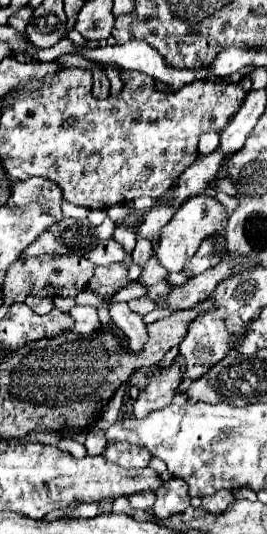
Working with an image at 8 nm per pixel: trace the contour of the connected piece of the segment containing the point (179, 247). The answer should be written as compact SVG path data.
M197 195L195 199L189 199L171 219L171 223L167 223L161 229L161 241L157 247L157 259L161 263L161 267L165 267L169 273L173 271L181 271L183 263L187 259L191 259L191 255L197 253L199 245L203 239L207 239L211 235L211 231L223 231L223 227L227 225L227 213L225 207L209 197L209 195Z

